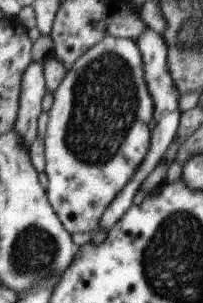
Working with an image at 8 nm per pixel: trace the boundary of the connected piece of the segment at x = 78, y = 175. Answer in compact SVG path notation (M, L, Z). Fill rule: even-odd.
M117 36L101 39L67 71L53 97L44 138L44 171L49 178L47 195L69 234L94 231L100 227L112 202L139 171L150 149L149 121L153 119L153 98L137 43L132 38Z

